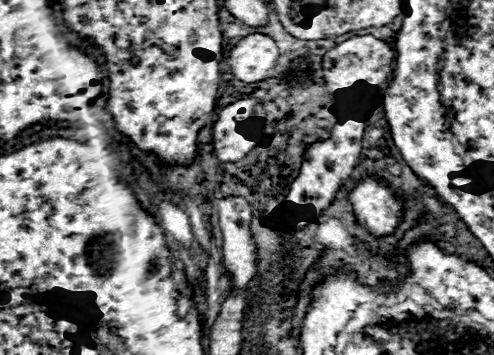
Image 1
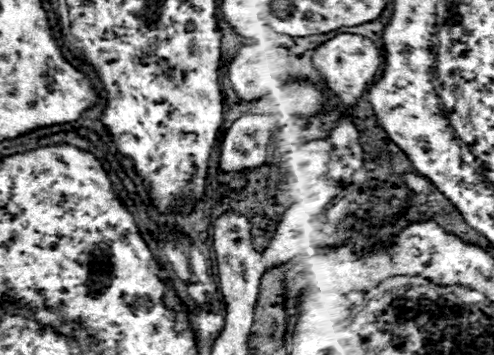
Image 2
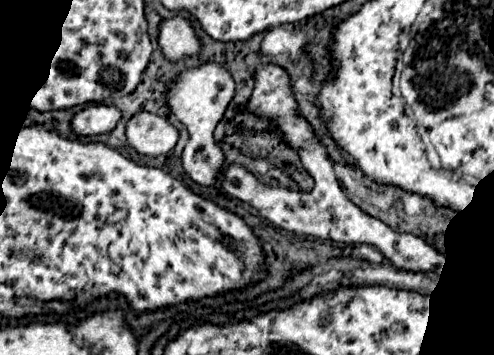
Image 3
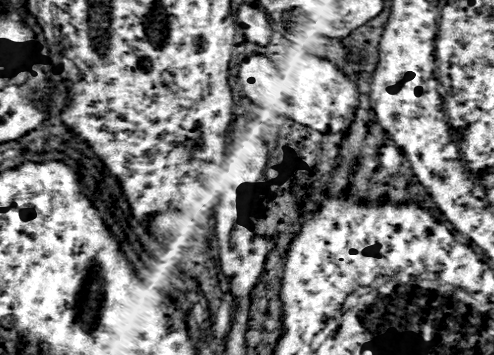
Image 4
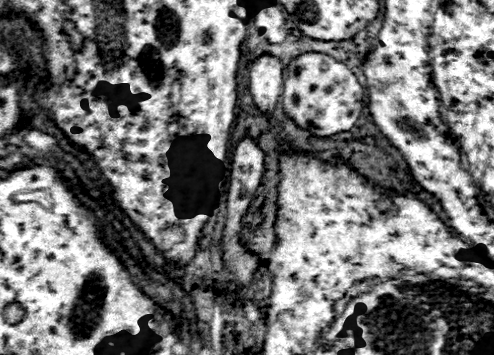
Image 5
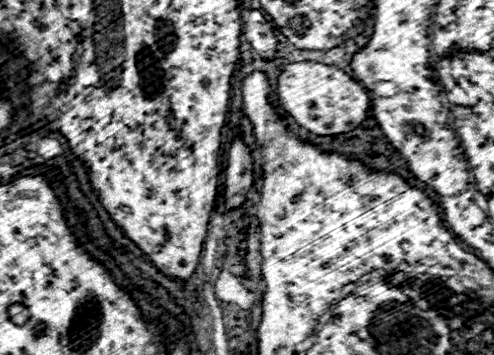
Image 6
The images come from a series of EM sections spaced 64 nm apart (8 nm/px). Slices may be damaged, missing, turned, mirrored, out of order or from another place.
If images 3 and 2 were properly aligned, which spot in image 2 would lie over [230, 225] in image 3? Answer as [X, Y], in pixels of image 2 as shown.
[198, 191]

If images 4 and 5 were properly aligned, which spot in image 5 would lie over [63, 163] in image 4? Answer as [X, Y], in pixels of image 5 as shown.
[65, 161]

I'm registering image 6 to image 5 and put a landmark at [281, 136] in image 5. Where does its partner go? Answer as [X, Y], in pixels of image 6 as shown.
[277, 137]

